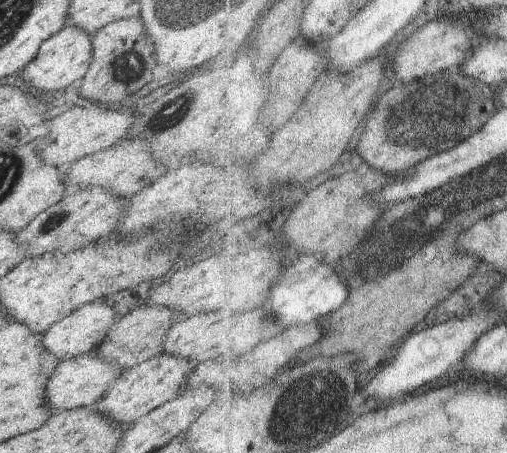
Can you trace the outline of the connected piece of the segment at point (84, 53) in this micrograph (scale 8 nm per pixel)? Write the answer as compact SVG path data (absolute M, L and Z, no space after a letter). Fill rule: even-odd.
M69 23L61 31L41 43L37 57L19 72L19 77L27 85L31 85L35 93L50 96L53 91L67 90L71 83L83 78L91 61L93 61L93 37L87 31Z

